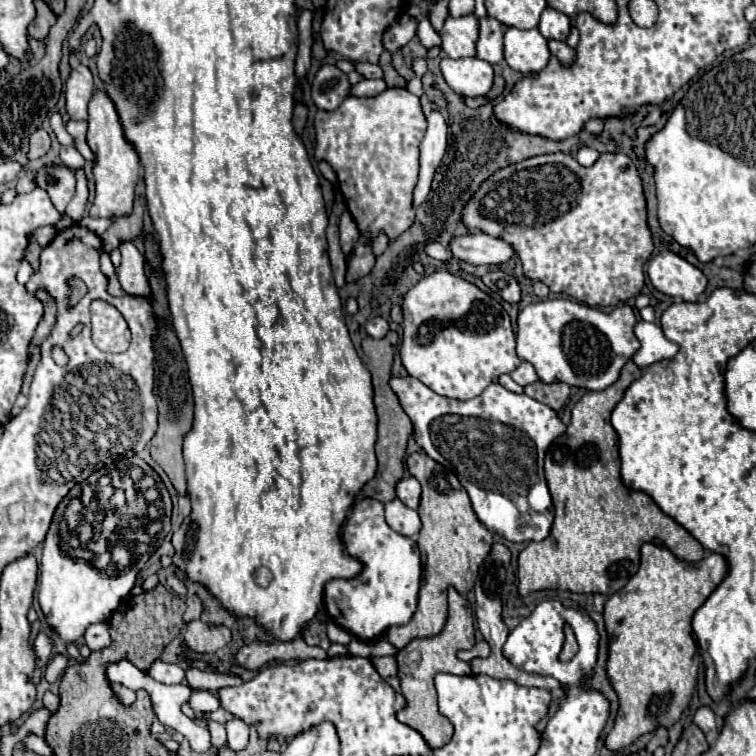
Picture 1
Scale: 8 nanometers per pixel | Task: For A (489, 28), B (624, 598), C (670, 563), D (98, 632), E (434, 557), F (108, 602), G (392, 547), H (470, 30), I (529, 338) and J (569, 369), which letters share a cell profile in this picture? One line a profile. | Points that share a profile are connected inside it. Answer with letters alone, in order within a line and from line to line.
A
B C
D
E
F
G
H
I J

